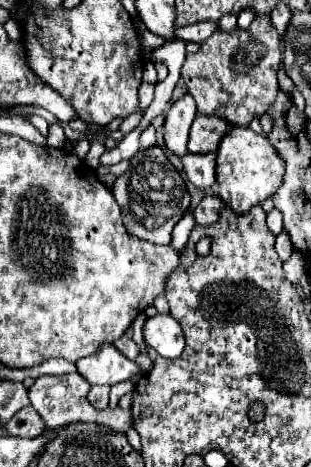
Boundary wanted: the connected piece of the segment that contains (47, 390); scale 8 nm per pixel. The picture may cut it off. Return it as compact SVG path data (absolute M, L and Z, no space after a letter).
M78 372L66 374L66 376L40 376L28 388L30 404L44 418L48 428L64 428L64 426L74 424L74 422L94 422L94 424L110 426L116 432L126 432L132 426L132 416L130 416L128 410L122 410L122 408L96 410L88 402L88 392L90 392L90 384Z

